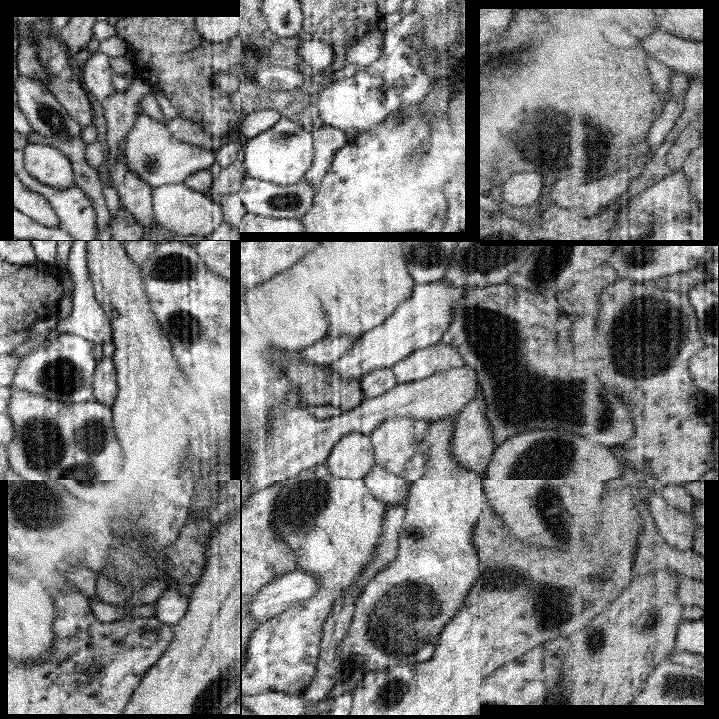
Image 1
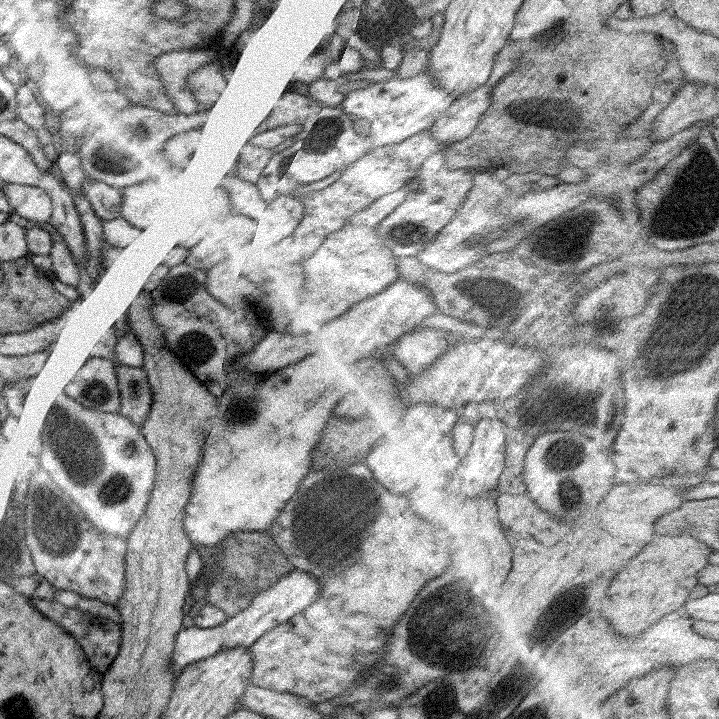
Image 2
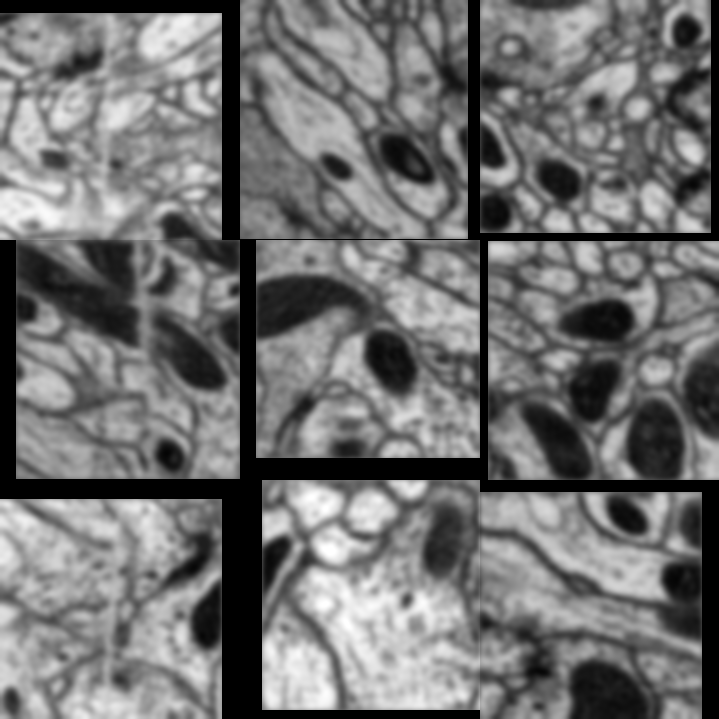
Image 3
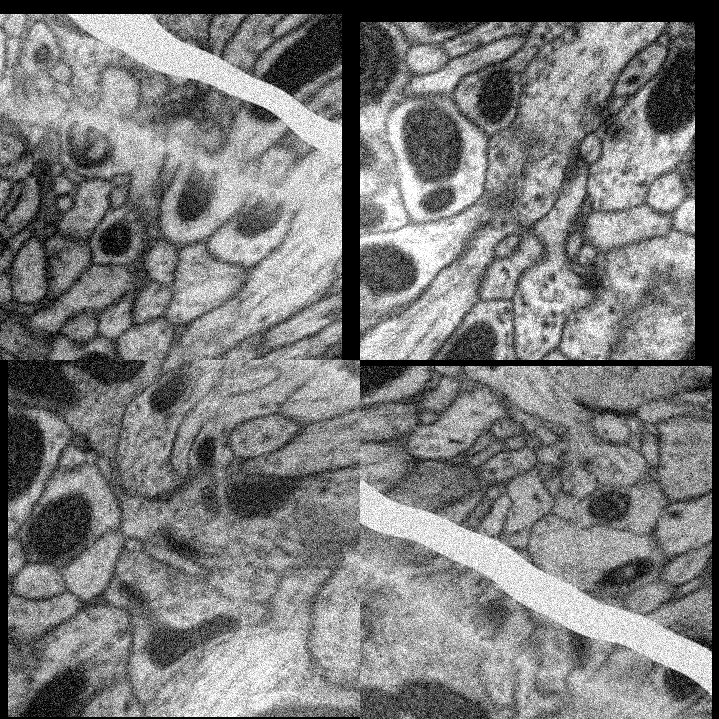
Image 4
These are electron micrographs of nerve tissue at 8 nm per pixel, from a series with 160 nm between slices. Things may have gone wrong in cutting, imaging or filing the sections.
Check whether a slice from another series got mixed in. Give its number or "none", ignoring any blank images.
none

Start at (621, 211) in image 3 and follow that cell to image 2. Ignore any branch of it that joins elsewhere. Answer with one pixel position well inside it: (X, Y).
(103, 197)

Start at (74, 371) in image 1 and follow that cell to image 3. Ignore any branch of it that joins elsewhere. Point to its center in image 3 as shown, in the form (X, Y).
(656, 370)

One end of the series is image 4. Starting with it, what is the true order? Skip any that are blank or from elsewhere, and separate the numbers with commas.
4, 3, 2, 1

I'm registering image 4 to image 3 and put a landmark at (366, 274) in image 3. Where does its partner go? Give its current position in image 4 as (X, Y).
(368, 665)

